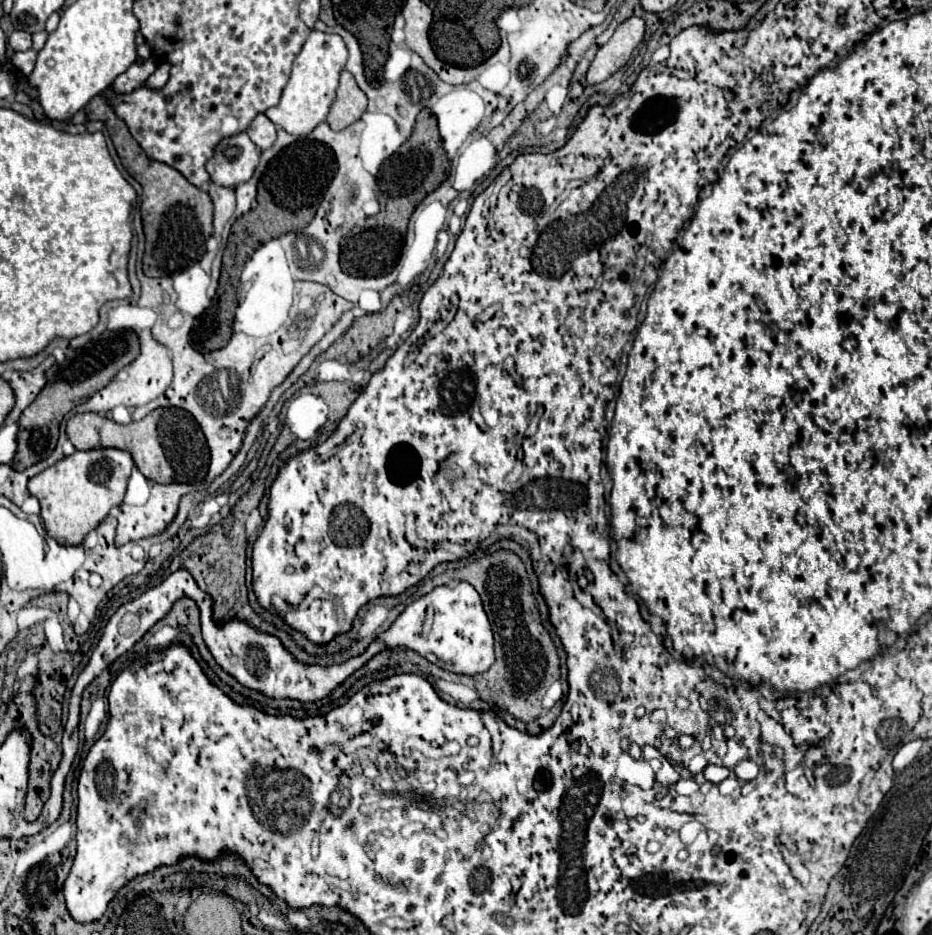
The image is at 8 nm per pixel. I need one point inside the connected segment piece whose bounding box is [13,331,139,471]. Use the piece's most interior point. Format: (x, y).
(91, 367)

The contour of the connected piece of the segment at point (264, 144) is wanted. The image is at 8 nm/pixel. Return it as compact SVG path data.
M259 113L253 121L251 121L251 125L247 127L247 135L251 137L251 141L259 147L259 149L267 149L267 147L271 147L273 145L273 141L275 141L275 125L267 119L267 115L263 115L263 113Z

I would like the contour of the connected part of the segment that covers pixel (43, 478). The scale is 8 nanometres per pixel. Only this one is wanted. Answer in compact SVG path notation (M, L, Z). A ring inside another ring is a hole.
M121 449L75 451L47 467L29 481L29 493L41 503L41 519L49 537L61 545L77 545L83 537L109 515L111 507L125 497L127 479L135 467L131 455Z

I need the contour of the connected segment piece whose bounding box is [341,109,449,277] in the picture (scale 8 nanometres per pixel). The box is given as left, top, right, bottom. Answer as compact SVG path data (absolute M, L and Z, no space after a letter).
M421 109L411 137L397 149L395 155L391 155L381 165L377 173L377 185L379 185L377 199L381 203L379 217L367 217L361 227L355 227L343 239L341 269L353 277L377 277L377 275L391 273L391 269L399 261L405 231L407 231L407 221L413 209L427 193L431 193L441 185L447 173L449 173L449 159L445 155L445 149L437 131L437 119L431 109Z

